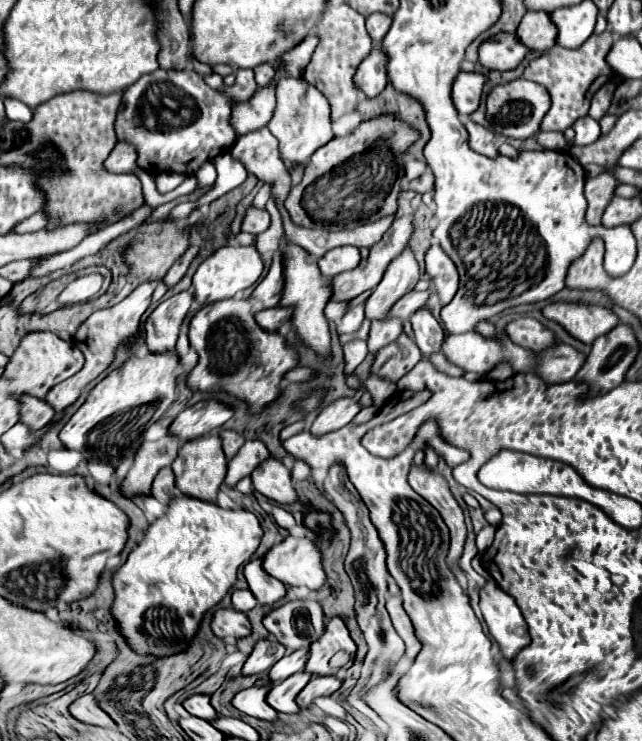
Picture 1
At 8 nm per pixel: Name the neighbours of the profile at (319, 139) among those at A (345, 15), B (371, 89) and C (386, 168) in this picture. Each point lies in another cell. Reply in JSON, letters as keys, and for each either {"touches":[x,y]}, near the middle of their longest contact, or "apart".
{"A":{"touches":[321,93]},"B":"apart","C":{"touches":[315,151]}}

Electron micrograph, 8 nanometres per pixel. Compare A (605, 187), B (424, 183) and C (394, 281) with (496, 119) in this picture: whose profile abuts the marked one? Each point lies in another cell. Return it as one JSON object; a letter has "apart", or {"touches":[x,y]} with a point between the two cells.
{"A":"apart","B":"apart","C":"apart"}

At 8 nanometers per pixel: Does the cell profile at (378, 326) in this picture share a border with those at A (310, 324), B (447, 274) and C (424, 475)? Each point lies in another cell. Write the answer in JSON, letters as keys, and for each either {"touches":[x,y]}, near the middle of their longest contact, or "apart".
{"A":"apart","B":"apart","C":"apart"}

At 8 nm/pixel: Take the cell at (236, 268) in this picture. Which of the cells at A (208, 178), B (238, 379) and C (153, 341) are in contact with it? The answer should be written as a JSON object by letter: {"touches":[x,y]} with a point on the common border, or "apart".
{"A":"apart","B":{"touches":[218,301]},"C":{"touches":[192,299]}}

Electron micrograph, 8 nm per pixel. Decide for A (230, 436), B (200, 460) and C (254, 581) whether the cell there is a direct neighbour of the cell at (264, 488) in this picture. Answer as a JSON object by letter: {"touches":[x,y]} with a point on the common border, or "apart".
{"A":"apart","B":"apart","C":"apart"}

